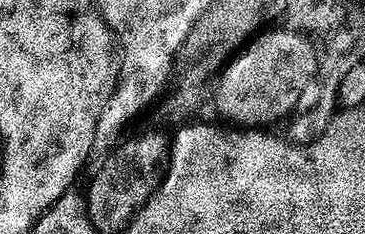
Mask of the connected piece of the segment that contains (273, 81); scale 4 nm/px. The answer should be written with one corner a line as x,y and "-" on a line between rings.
286,30
269,31
259,36
245,52
242,50
234,54
226,65
226,75
219,80
220,86
225,87
215,91
215,98
219,101
220,114
230,124
245,129
261,129
273,125
269,123
283,118
285,114
288,116
294,110
306,87
307,78
301,75
300,67
305,67
306,76
318,74
319,51
314,40
300,30

